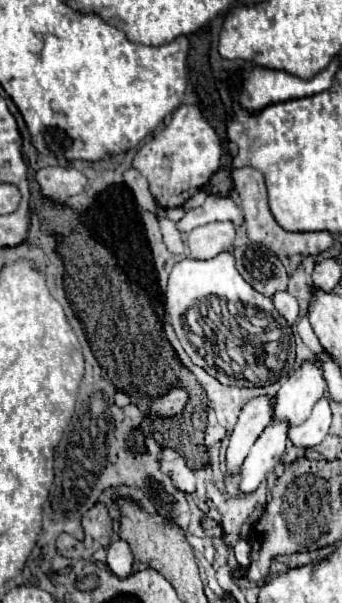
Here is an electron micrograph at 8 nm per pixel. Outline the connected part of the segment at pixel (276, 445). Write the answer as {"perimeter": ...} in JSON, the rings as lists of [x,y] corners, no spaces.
{"perimeter":[[[272,421],[262,431],[262,435],[242,463],[242,493],[254,491],[262,481],[266,481],[266,475],[274,469],[274,465],[282,459],[286,451],[288,431],[290,425],[284,425],[284,421]]]}

